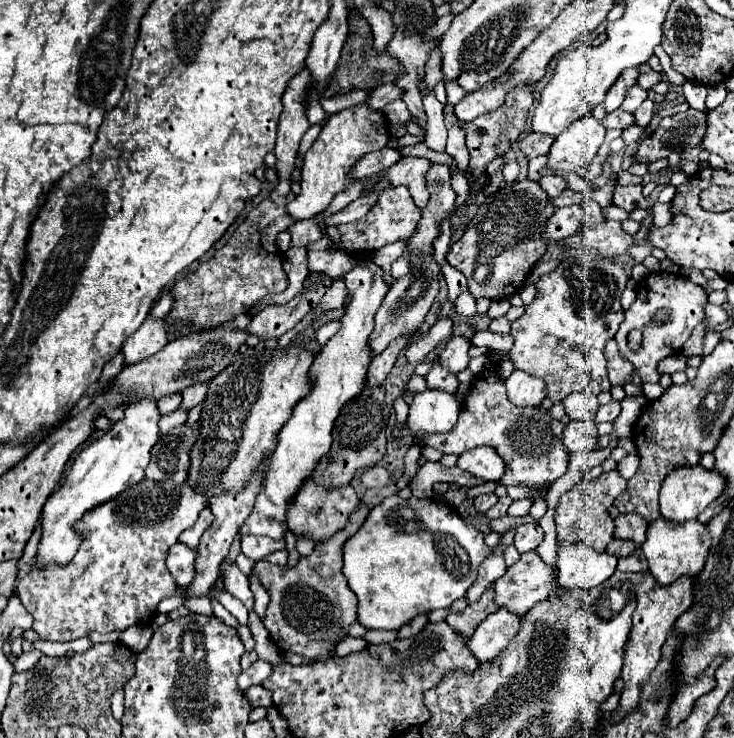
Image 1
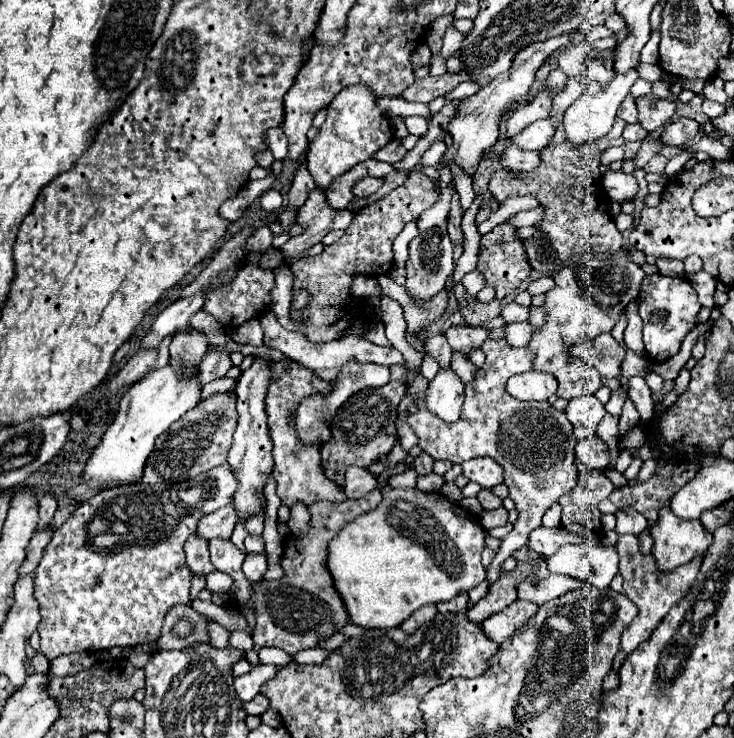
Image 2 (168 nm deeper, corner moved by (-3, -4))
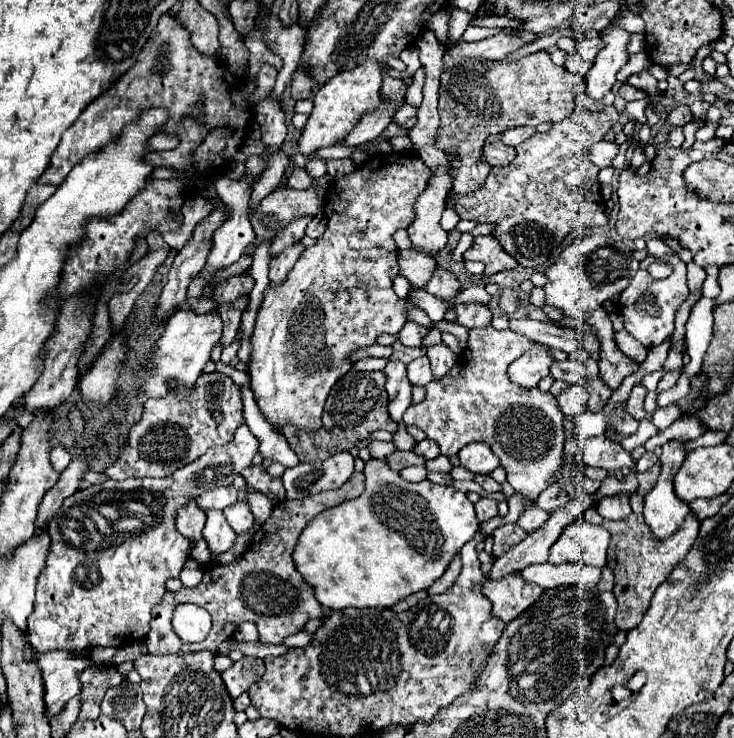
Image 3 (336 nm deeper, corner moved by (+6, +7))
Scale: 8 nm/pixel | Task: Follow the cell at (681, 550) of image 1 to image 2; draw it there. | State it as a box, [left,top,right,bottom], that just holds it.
[650,504,714,572]

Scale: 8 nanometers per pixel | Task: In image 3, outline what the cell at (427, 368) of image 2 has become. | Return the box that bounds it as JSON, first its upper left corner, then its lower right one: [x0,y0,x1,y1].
[407,357,433,385]

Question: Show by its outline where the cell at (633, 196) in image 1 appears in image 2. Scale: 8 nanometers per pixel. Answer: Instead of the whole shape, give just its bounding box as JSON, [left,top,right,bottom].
[602,172,638,202]

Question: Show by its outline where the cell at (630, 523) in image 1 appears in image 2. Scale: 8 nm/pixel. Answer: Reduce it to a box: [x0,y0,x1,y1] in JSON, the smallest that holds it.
[616,510,648,536]

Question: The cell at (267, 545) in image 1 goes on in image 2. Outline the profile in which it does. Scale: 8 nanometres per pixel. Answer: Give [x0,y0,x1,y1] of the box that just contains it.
[244,536,266,554]

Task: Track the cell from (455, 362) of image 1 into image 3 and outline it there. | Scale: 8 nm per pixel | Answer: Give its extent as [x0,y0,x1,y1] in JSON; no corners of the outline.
[455,303,491,329]

